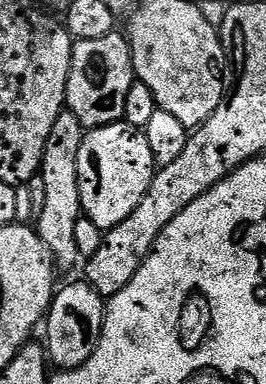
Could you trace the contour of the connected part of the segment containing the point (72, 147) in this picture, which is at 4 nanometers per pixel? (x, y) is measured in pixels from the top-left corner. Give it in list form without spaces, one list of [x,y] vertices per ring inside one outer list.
[[[69,108],[63,109],[62,114],[52,128],[52,136],[48,136],[48,144],[42,157],[40,176],[44,180],[44,196],[46,199],[44,200],[44,208],[37,215],[36,229],[38,235],[44,240],[46,247],[53,252],[55,263],[59,267],[74,266],[77,262],[80,262],[80,255],[76,248],[76,224],[82,214],[82,201],[80,200],[80,188],[78,187],[78,153],[83,137],[84,128],[80,124],[80,120]]]

